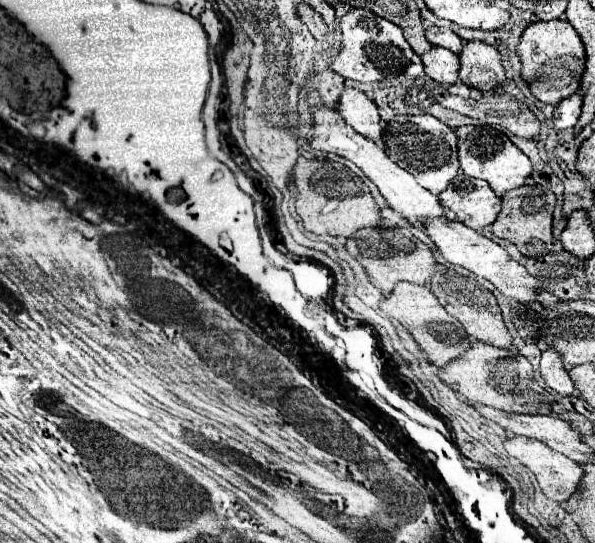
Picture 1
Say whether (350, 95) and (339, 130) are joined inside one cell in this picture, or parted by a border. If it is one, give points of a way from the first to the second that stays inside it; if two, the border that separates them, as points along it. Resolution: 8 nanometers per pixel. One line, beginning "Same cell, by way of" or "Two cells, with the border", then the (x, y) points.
Two cells, with the border (340, 114), (346, 121), (346, 124), (349, 124), (356, 132), (376, 143)

